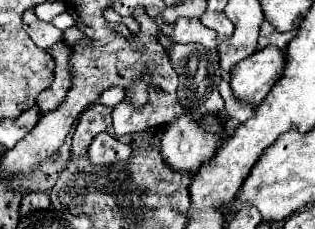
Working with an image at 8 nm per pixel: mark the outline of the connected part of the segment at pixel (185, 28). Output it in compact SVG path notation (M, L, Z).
M181 17L175 23L173 41L177 41L177 43L201 43L207 49L217 47L215 31L207 29L199 19L187 19L187 17Z

